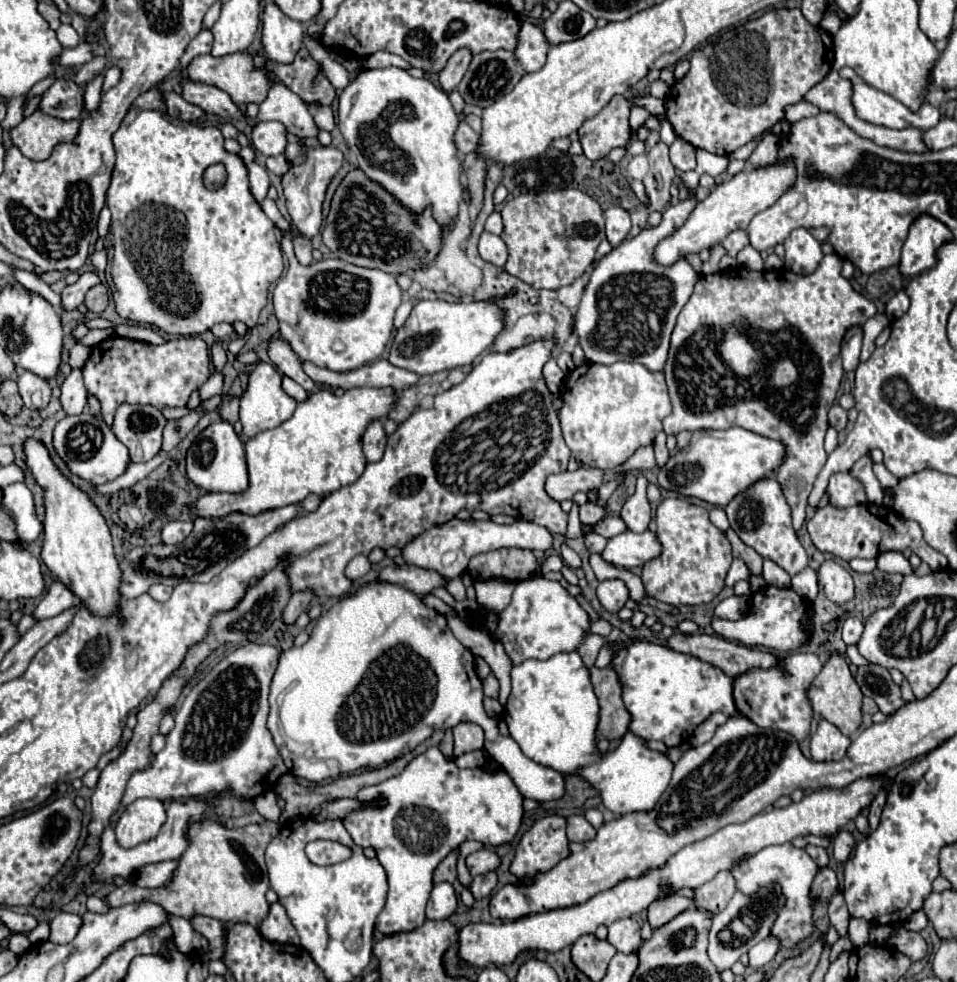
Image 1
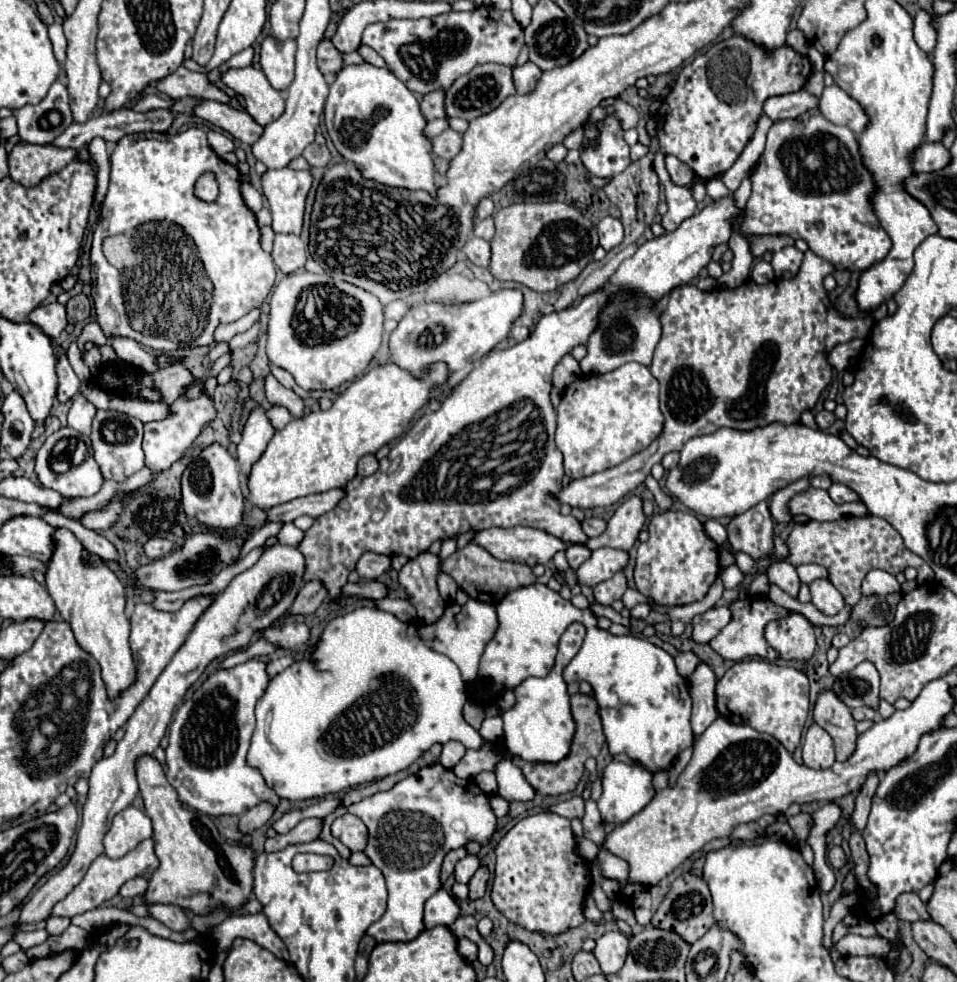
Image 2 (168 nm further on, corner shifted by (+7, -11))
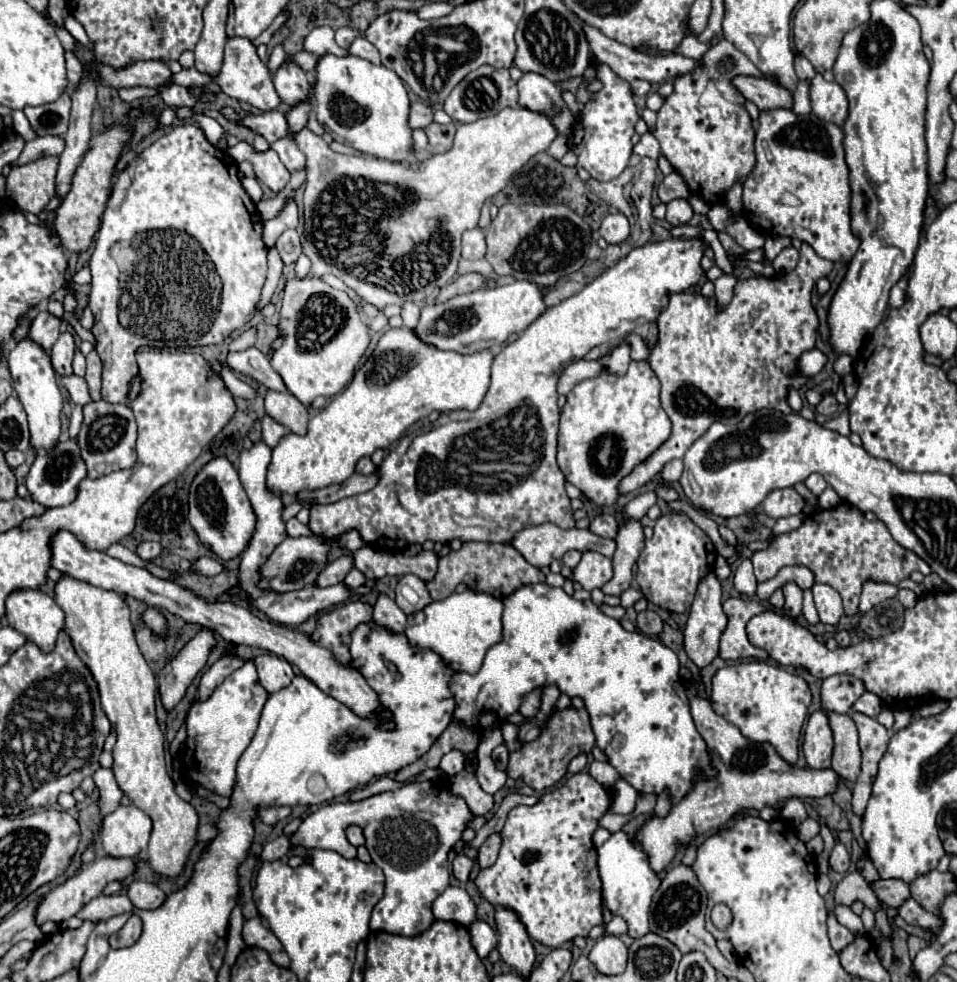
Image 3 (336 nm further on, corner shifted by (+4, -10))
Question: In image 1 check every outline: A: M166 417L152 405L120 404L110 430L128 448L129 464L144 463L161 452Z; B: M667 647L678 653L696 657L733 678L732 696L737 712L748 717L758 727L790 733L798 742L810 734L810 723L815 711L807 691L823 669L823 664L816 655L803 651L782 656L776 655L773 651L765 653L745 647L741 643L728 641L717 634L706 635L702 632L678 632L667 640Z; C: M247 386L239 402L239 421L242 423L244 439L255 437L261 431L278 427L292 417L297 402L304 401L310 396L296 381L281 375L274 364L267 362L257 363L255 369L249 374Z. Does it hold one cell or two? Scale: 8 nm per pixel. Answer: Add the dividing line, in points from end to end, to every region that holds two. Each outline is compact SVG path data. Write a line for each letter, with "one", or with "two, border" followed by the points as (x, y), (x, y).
A: one
B: two, border (780, 656), (777, 663), (771, 667), (753, 667), (740, 675), (732, 677)
C: two, border (283, 376), (281, 378), (281, 388), (296, 402)

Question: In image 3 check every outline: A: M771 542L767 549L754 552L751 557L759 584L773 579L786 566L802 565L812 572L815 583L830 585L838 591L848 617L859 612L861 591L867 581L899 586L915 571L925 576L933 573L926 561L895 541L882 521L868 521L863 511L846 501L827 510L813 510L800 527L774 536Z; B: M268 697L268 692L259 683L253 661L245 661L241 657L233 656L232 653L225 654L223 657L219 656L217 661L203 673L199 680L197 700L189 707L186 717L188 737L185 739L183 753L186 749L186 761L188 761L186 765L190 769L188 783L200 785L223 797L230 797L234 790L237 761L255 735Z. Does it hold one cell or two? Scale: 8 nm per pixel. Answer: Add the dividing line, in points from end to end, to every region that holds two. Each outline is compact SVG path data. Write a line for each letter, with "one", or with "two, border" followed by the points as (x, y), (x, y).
A: one
B: two, border (245, 662), (236, 668), (207, 699), (197, 700)

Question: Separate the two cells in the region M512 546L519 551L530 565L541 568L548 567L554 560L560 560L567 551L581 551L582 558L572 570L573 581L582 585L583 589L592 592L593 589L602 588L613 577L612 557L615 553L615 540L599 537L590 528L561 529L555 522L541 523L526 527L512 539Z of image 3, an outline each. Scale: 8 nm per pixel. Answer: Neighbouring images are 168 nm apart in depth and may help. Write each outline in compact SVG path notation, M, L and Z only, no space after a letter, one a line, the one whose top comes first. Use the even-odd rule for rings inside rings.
M555 522L541 523L541 525L534 525L526 527L517 533L512 539L512 546L519 551L530 565L541 568L548 567L554 560L560 560L567 551L594 551L604 557L612 558L615 553L615 540L599 537L590 528L580 529L576 526L573 529L561 529Z
M585 551L571 575L573 581L582 585L586 591L602 588L613 577L612 558L594 551Z

